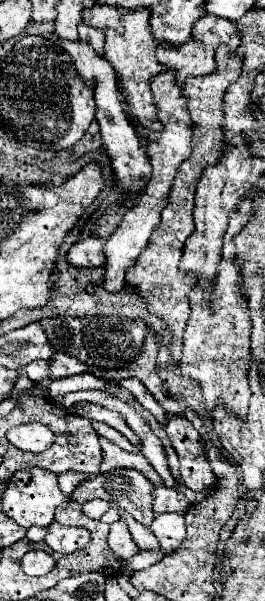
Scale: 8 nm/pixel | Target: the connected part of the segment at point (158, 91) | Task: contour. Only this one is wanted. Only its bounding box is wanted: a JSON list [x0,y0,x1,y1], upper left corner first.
[105,70,191,292]

